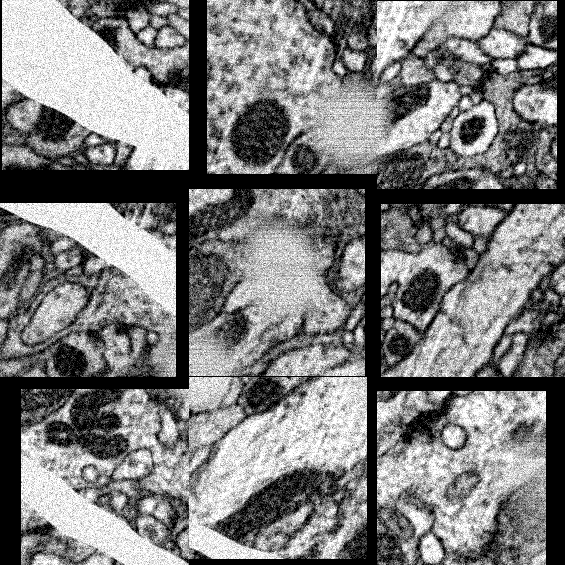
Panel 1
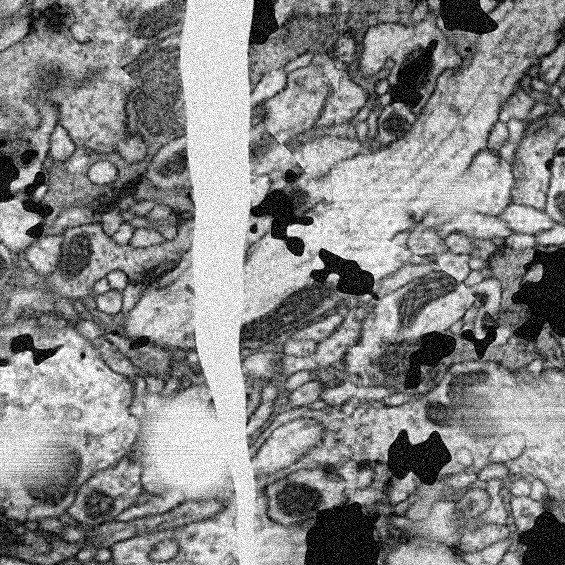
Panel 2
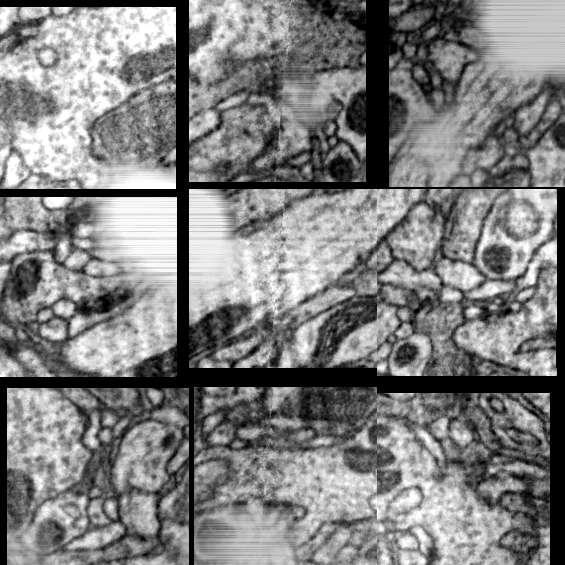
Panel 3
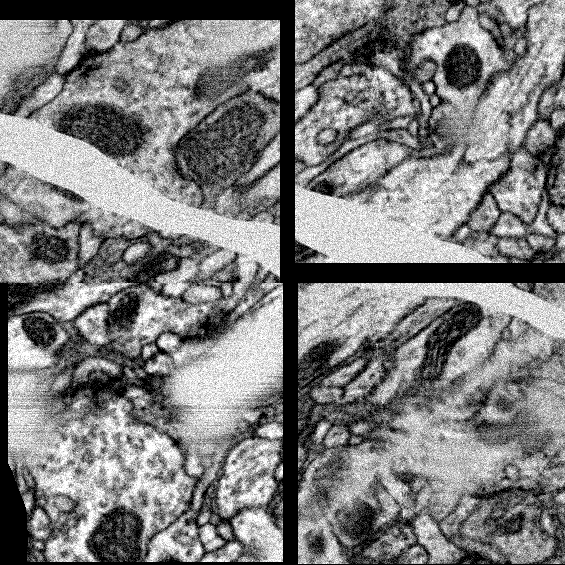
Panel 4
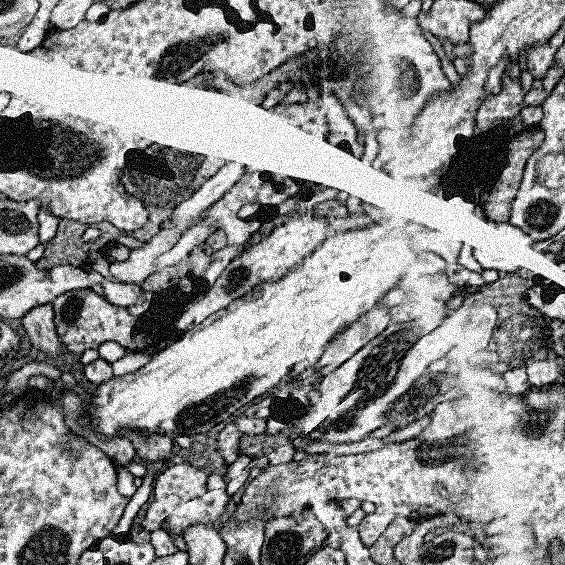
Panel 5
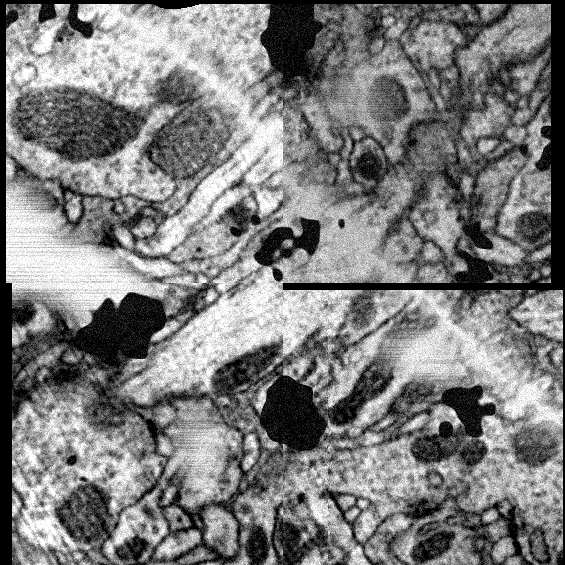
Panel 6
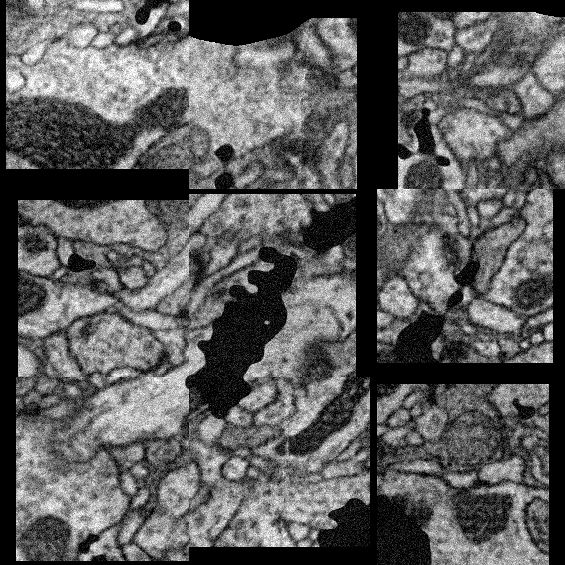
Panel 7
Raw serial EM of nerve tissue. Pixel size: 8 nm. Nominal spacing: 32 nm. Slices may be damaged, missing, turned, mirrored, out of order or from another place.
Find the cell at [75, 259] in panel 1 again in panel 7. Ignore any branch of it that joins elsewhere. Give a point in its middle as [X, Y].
[236, 468]

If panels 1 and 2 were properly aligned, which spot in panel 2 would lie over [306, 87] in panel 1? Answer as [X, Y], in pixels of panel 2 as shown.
[102, 428]

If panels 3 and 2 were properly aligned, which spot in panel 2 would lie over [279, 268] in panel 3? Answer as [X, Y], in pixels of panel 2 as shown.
[351, 247]

